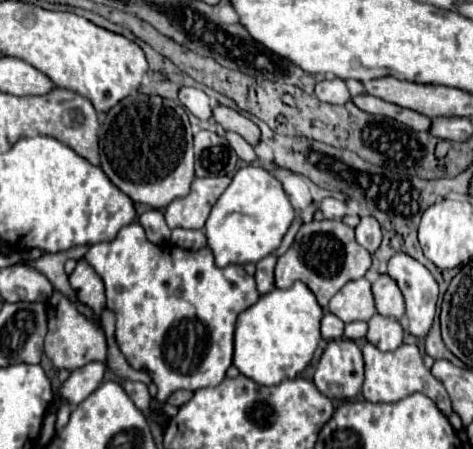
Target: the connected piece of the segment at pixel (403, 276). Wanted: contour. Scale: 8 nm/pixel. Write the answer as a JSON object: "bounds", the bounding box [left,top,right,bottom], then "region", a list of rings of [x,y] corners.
{"bounds":[388,253,438,337],"region":[[[396,253],[388,261],[388,275],[398,283],[406,299],[408,331],[414,337],[426,337],[436,315],[438,283],[432,273],[416,259]]]}

